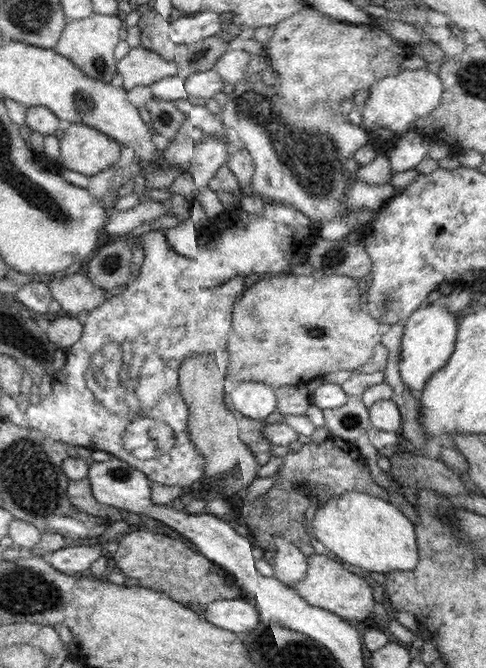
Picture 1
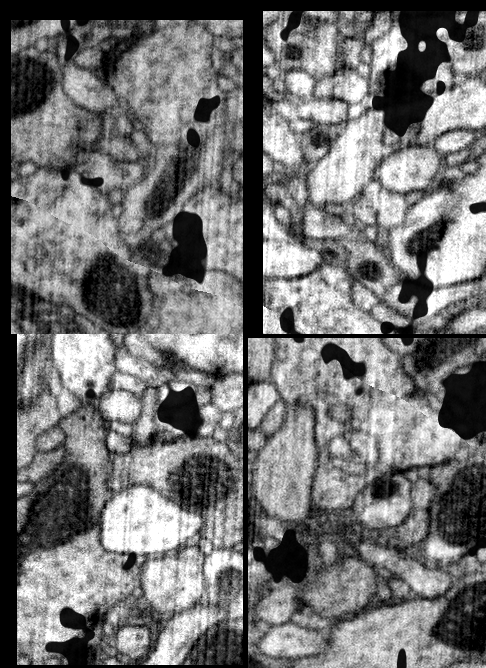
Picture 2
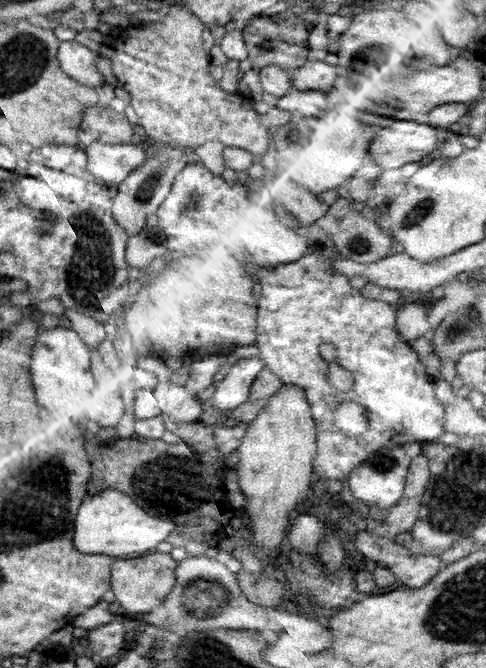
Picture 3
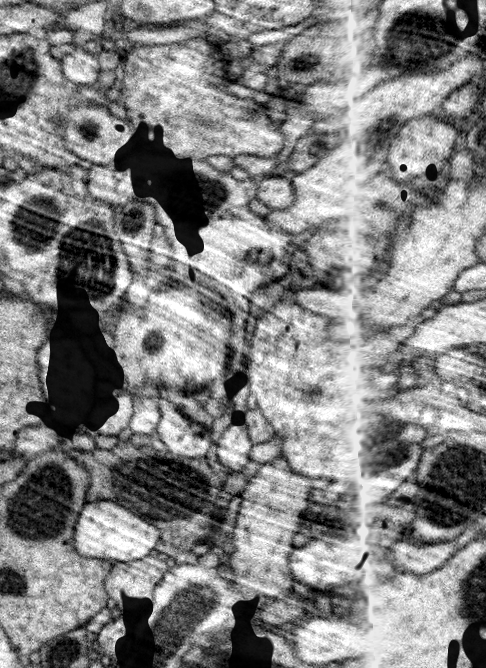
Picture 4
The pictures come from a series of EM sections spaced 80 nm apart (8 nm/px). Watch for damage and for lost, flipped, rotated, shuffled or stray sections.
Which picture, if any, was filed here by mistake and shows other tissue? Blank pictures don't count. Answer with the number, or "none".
none

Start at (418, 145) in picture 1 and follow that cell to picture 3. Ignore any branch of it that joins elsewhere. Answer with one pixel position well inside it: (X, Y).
(113, 165)

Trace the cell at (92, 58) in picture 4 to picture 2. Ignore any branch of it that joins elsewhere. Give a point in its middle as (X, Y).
(95, 95)

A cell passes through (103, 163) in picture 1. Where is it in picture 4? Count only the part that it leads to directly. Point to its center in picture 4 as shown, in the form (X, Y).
(415, 149)

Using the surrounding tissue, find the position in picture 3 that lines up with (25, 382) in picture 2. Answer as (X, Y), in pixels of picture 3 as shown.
(1, 390)

